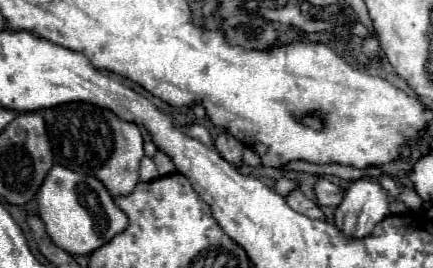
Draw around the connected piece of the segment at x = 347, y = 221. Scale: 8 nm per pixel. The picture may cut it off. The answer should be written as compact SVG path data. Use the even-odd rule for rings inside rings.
M357 180L353 182L343 202L335 208L335 226L347 238L365 238L371 234L377 222L389 214L389 202L385 190L379 184Z

